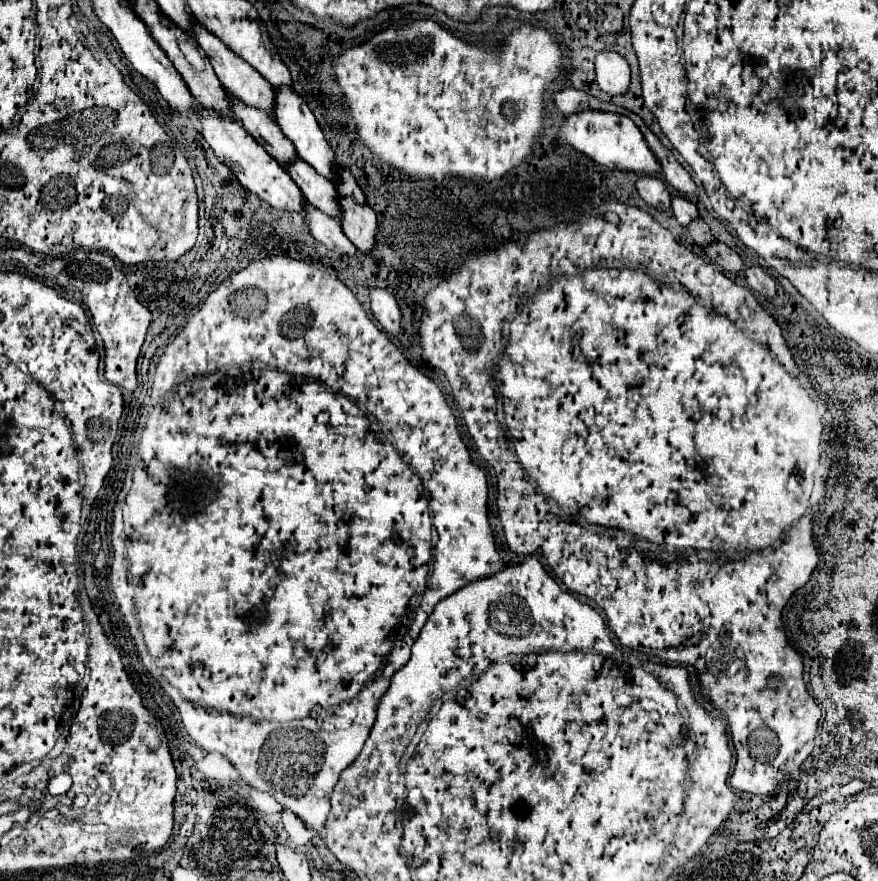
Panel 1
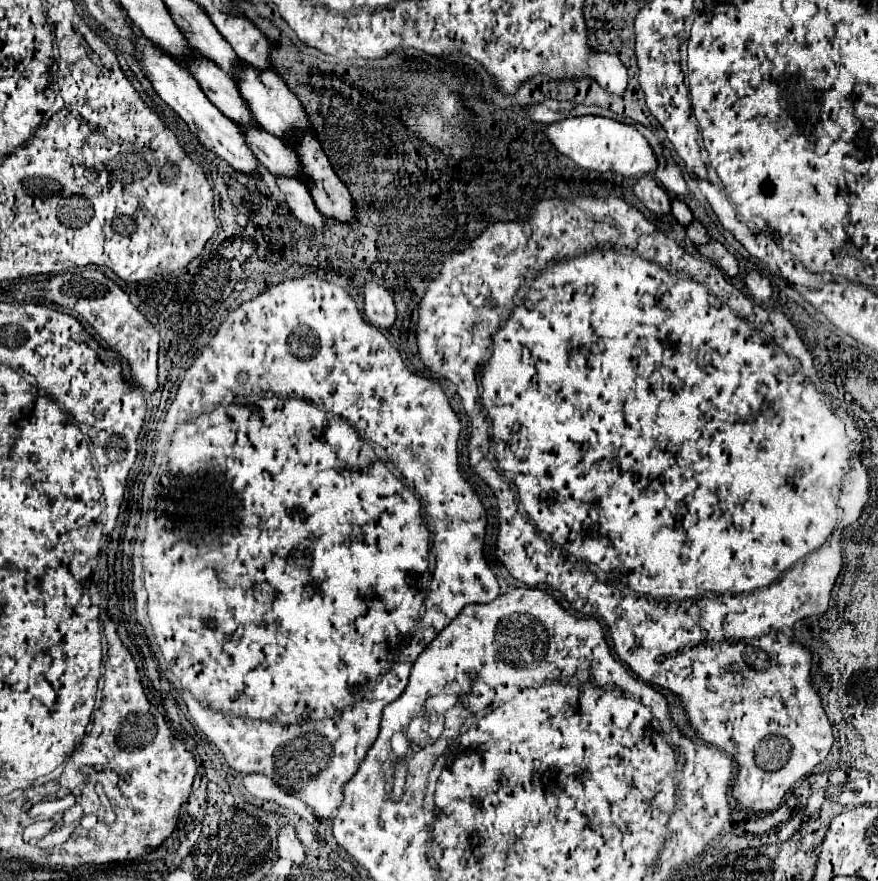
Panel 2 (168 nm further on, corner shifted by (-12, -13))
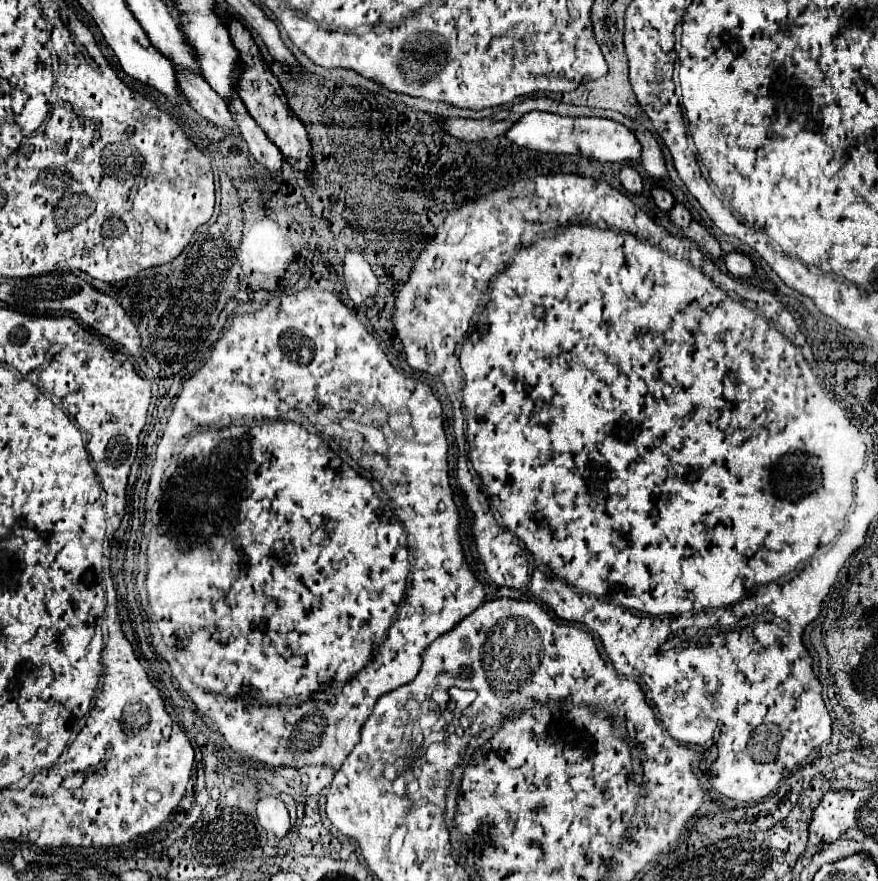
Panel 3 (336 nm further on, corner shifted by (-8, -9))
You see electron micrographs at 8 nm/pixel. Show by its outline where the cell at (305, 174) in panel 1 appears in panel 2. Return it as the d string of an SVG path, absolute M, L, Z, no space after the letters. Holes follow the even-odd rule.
M241 127L241 131L245 131L245 139L249 139L249 147L253 147L257 161L263 163L273 175L297 177L299 159L283 139L277 139L259 127Z

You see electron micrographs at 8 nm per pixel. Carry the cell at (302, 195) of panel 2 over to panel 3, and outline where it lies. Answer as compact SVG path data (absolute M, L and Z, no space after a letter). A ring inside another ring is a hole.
M233 97L229 101L229 107L233 111L233 117L237 119L237 129L243 135L243 139L247 141L249 151L255 157L255 161L271 173L281 171L281 165L283 165L281 151L267 139L267 135L261 131L261 127L251 119L251 115L245 111L243 101Z

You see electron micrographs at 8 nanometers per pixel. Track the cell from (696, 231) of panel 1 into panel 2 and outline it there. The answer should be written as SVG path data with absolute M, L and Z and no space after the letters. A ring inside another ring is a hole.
M695 219L695 223L689 223L689 227L685 227L685 231L687 231L687 237L689 237L695 245L705 245L705 243L711 241L707 229L705 229L697 219Z

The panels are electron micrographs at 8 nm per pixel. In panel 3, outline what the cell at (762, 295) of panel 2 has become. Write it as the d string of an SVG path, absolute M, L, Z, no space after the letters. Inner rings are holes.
M729 253L729 255L725 257L725 263L727 263L729 273L731 273L733 277L737 277L737 279L749 279L749 277L755 273L753 263L751 263L751 259L749 259L747 255Z

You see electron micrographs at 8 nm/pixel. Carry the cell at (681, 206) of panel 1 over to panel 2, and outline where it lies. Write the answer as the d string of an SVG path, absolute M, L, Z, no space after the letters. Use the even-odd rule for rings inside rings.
M671 199L671 213L681 225L689 225L693 221L693 215L691 215L689 207L679 199Z

